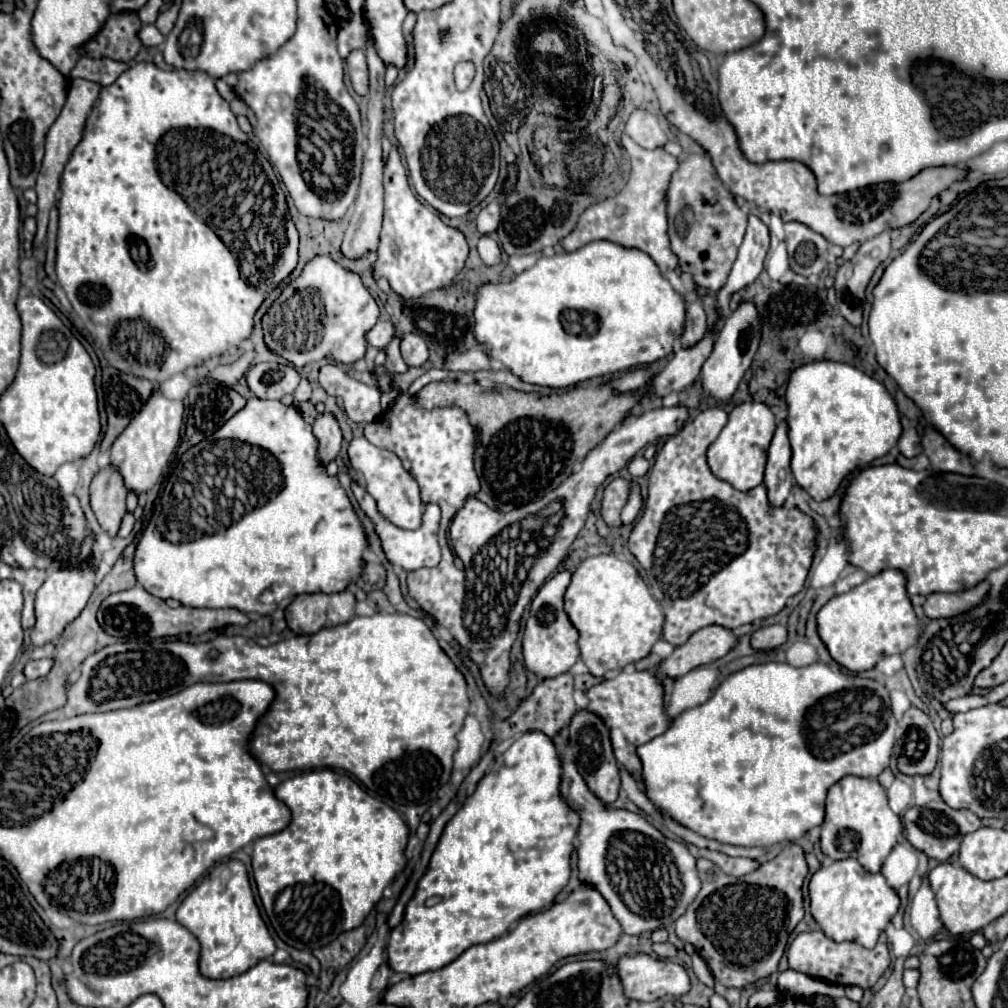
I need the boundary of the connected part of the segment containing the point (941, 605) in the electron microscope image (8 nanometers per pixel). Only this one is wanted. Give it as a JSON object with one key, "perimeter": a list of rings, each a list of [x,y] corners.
{"perimeter":[[[978,583],[976,587],[966,589],[962,593],[932,593],[922,605],[924,615],[930,619],[954,617],[962,611],[968,611],[970,607],[976,607],[984,599],[988,589],[990,587],[986,583]]]}

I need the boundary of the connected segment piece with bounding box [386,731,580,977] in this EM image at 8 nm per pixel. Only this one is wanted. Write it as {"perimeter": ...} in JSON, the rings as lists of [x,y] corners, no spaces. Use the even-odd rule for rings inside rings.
{"perimeter":[[[530,731],[516,737],[514,743],[494,759],[486,775],[478,781],[476,791],[444,827],[428,869],[404,909],[400,925],[388,935],[386,955],[392,971],[414,977],[442,969],[468,947],[498,939],[520,917],[540,911],[554,901],[570,879],[572,839],[580,823],[578,813],[562,801],[558,785],[560,759],[550,737],[544,733]]]}

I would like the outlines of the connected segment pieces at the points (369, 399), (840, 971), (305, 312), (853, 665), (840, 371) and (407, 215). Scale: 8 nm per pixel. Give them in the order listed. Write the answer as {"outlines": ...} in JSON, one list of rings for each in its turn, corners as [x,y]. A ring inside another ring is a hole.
{"outlines":[[[[340,367],[320,369],[320,385],[332,397],[346,399],[346,415],[356,423],[370,423],[380,417],[380,389],[348,377]]],[[[808,931],[808,933],[800,933],[792,941],[786,955],[788,955],[790,969],[806,973],[814,979],[820,979],[820,981],[826,981],[832,985],[842,985],[842,987],[856,985],[860,989],[870,989],[890,967],[890,951],[888,951],[884,933],[880,935],[878,945],[874,949],[864,949],[862,945],[850,943],[850,941],[836,943],[836,941],[828,939],[822,931]]],[[[314,255],[288,289],[270,305],[262,317],[266,347],[300,369],[312,361],[332,357],[338,363],[350,365],[366,353],[366,331],[378,321],[378,305],[364,287],[362,279],[344,269],[328,255]]],[[[884,569],[848,593],[832,597],[818,611],[818,635],[832,659],[852,673],[872,669],[882,655],[904,653],[918,639],[918,621],[906,595],[906,579],[896,569]]],[[[814,361],[794,369],[786,387],[786,405],[792,475],[816,501],[828,499],[850,471],[886,455],[902,431],[896,403],[886,387],[846,363]]],[[[396,149],[384,167],[384,223],[380,231],[378,261],[374,265],[374,279],[386,277],[392,291],[404,299],[420,297],[428,291],[446,287],[462,269],[468,257],[468,245],[458,229],[442,223],[436,211],[422,205],[408,185],[406,171]]]]}

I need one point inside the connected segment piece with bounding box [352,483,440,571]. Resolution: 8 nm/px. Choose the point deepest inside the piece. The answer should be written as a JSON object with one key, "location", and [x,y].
{"location":[411,550]}

